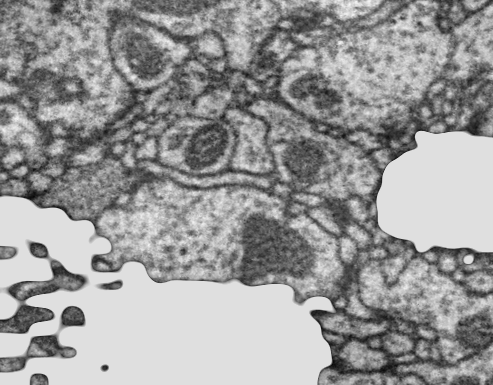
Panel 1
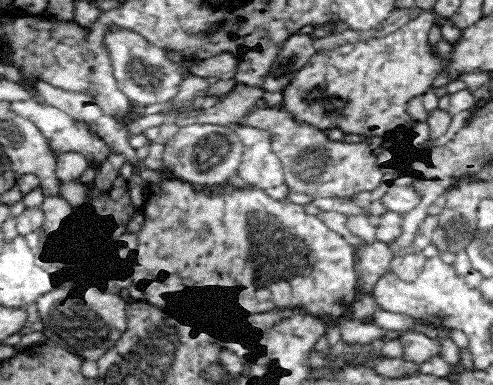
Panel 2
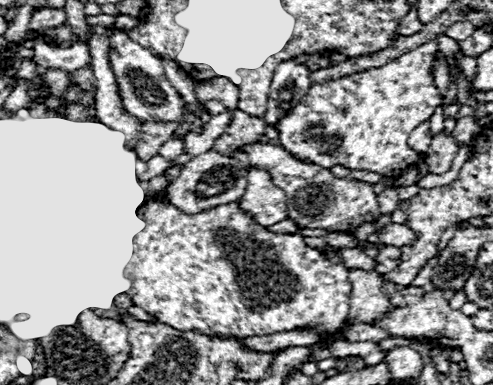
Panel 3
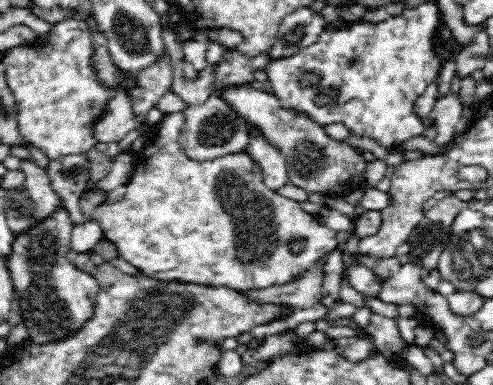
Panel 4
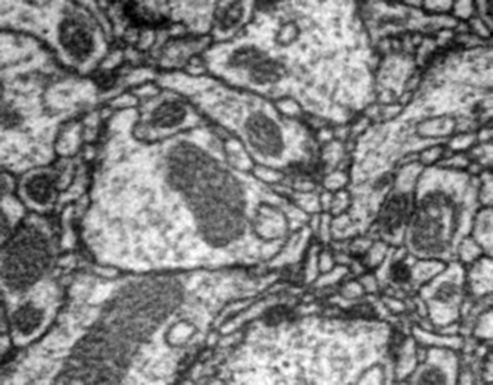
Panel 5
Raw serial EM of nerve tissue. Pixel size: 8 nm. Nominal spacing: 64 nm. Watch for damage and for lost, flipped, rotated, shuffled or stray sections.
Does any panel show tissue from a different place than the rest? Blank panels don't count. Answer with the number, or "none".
none

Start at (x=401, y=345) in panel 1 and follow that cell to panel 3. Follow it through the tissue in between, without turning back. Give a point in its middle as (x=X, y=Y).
(x=406, y=363)

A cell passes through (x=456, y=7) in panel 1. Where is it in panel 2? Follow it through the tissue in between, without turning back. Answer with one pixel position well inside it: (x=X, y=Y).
(x=451, y=35)

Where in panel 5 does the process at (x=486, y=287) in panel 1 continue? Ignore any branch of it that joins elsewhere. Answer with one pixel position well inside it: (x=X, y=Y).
(x=424, y=271)

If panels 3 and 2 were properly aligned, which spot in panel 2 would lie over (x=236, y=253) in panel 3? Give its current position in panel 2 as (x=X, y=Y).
(x=247, y=222)

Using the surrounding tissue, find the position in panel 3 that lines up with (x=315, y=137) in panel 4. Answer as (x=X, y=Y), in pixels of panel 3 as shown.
(x=320, y=177)

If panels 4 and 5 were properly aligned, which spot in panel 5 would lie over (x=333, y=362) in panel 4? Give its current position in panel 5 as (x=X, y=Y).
(x=312, y=333)

